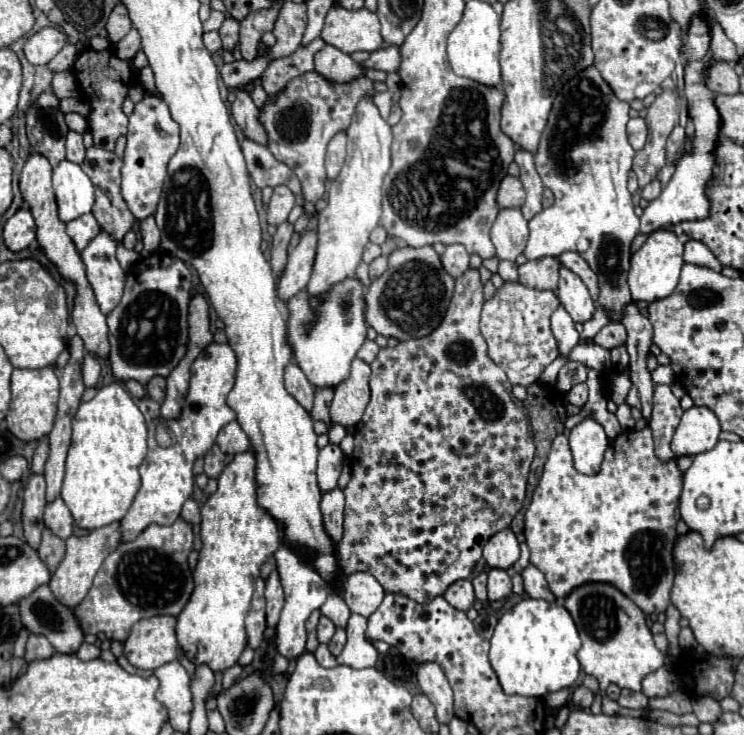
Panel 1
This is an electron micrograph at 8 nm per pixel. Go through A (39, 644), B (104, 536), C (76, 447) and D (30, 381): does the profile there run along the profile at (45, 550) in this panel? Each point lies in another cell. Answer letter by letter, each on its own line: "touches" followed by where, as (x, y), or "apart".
A: apart
B: touches (63, 558)
C: apart
D: apart

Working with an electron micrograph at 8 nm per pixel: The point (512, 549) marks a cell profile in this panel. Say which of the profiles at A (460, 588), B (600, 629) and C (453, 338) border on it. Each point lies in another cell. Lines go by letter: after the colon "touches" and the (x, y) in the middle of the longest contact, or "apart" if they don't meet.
A: apart
B: apart
C: touches (487, 540)

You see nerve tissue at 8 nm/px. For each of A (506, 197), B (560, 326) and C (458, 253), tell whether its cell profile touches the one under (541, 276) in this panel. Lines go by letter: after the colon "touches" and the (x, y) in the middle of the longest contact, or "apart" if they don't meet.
A: apart
B: apart
C: apart

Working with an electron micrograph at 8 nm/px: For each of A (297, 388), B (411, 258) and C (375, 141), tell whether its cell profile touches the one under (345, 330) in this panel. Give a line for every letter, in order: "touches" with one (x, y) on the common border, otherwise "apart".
A: touches (304, 374)
B: touches (365, 308)
C: touches (328, 289)

